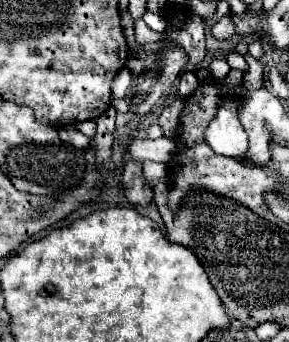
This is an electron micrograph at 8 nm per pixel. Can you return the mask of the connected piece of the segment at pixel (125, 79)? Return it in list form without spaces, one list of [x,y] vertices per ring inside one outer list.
[[[121,69],[113,79],[113,95],[125,95],[129,85],[131,85],[131,73],[127,69]]]

